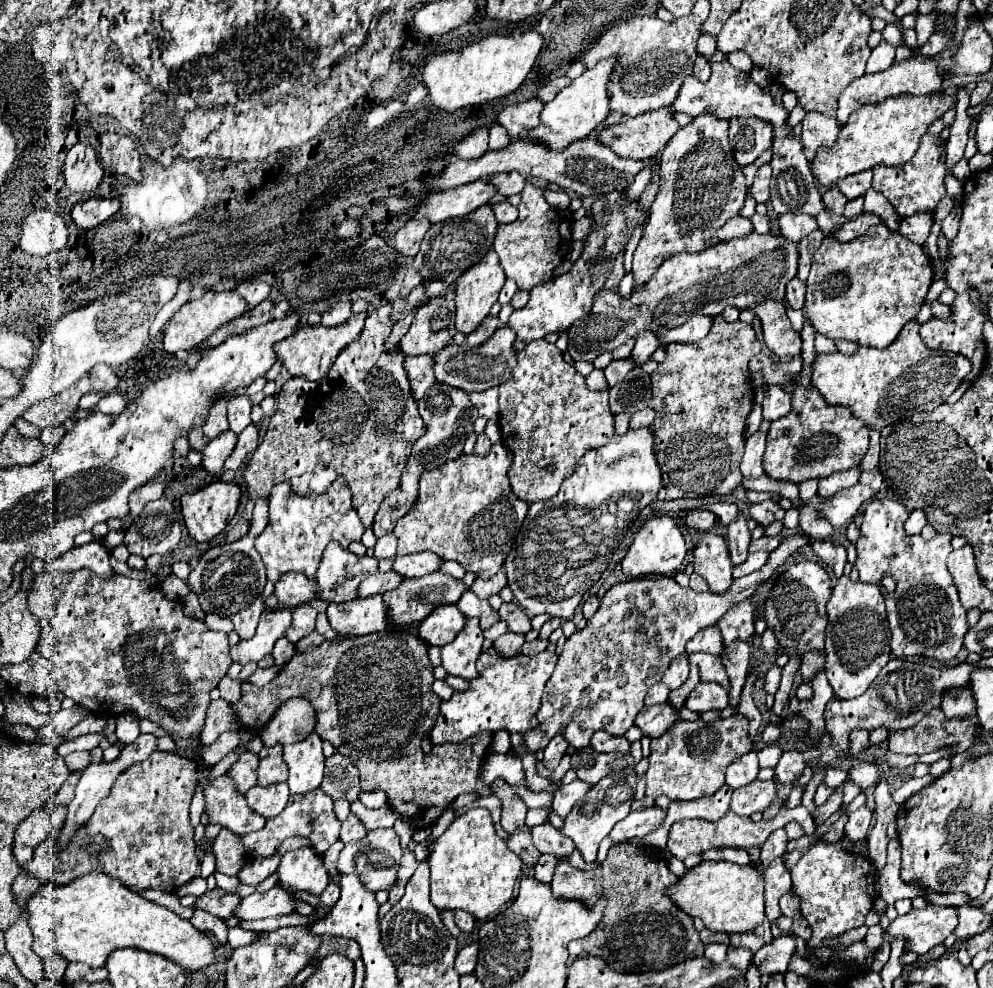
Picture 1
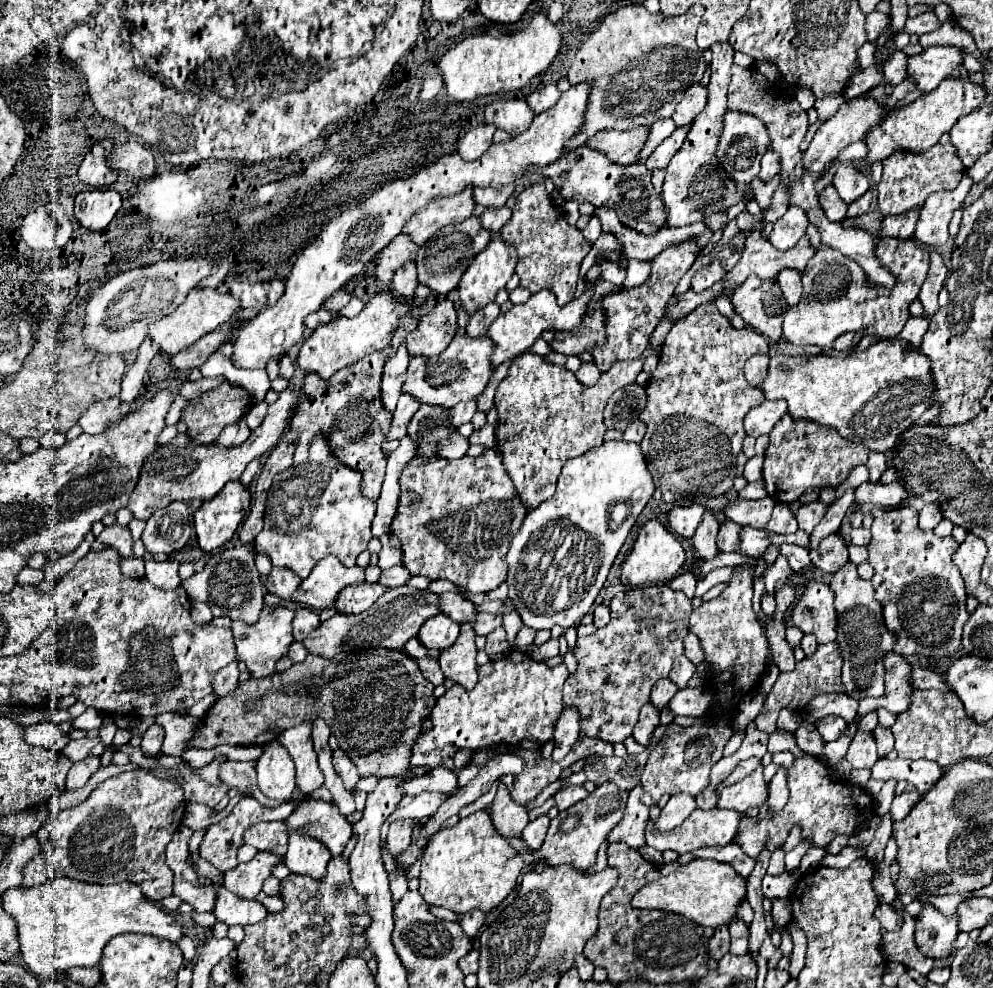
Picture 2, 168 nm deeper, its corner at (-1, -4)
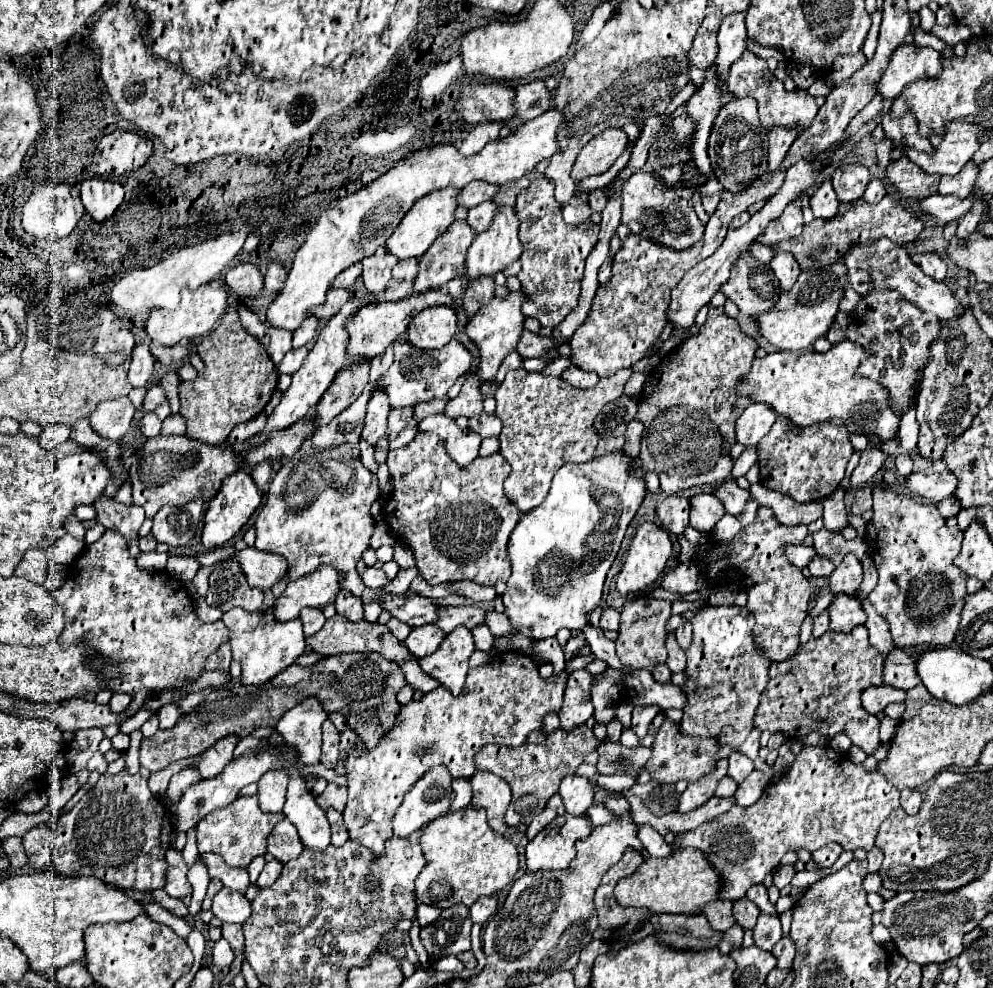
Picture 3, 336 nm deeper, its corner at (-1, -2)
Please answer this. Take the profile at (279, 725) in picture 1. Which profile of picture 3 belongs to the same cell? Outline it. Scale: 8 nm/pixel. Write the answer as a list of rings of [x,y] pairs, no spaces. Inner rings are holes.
[[[326,720],[322,724],[322,764],[330,770],[336,768],[338,764],[338,742],[340,742],[340,734],[338,730],[332,726],[330,720]]]

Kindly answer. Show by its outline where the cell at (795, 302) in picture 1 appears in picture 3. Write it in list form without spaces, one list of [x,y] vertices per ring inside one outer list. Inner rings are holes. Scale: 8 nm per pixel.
[[[780,252],[780,254],[776,254],[776,256],[772,258],[770,266],[772,266],[776,278],[780,280],[780,288],[782,288],[784,292],[790,290],[790,288],[794,286],[796,278],[798,278],[798,274],[800,274],[800,266],[798,266],[798,262],[794,260],[794,256],[788,254],[788,252]]]

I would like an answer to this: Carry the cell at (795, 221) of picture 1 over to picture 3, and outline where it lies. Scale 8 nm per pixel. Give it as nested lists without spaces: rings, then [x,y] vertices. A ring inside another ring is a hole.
[[[790,202],[790,206],[786,206],[784,214],[764,230],[764,234],[760,236],[760,242],[776,244],[780,240],[798,238],[798,234],[802,234],[802,210],[800,210],[800,206]]]

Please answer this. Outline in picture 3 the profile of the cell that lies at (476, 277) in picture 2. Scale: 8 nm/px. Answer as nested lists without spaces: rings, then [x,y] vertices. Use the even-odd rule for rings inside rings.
[[[500,206],[500,214],[494,218],[490,228],[478,234],[470,244],[470,250],[466,254],[466,276],[470,280],[482,276],[494,278],[498,272],[504,272],[508,266],[518,262],[520,254],[522,254],[522,242],[518,236],[518,218],[510,206]]]

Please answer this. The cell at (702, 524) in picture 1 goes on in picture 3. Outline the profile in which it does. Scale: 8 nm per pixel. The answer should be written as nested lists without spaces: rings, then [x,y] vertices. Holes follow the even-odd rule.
[[[668,496],[658,504],[656,514],[666,530],[680,536],[690,524],[690,500],[684,496]]]

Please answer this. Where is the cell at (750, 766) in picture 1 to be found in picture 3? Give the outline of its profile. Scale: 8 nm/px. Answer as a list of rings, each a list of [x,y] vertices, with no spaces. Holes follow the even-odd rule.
[[[736,750],[728,756],[728,760],[730,760],[728,774],[736,784],[742,784],[748,778],[748,774],[754,770],[754,762]]]

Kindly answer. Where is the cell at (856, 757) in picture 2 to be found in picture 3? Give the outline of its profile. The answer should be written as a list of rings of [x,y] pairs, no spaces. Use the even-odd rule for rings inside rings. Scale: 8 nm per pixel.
[[[856,626],[846,634],[838,634],[828,630],[820,638],[810,638],[806,644],[800,644],[796,654],[786,662],[772,662],[770,666],[770,680],[766,690],[760,696],[760,706],[756,710],[754,726],[762,732],[784,732],[786,736],[802,736],[808,732],[822,732],[826,736],[834,736],[844,732],[854,746],[860,746],[866,756],[872,756],[880,746],[878,726],[880,720],[868,714],[860,704],[860,694],[864,688],[882,682],[882,658],[868,642],[868,630],[864,626]]]

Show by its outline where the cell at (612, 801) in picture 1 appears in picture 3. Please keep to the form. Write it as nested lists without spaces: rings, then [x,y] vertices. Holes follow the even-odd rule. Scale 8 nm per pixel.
[[[560,814],[526,846],[526,868],[536,870],[562,870],[570,864],[570,848],[580,838],[588,838],[592,824],[586,814],[570,816]]]

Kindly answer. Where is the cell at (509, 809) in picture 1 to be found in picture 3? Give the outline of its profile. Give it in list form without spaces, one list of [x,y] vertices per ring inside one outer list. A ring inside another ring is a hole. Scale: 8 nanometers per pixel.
[[[476,770],[470,778],[472,782],[472,806],[484,808],[488,812],[488,824],[498,834],[514,834],[514,826],[504,822],[504,814],[512,800],[510,786],[496,774]]]

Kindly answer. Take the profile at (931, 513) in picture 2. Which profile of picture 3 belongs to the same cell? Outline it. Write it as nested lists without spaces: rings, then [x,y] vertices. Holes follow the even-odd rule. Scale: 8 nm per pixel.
[[[948,496],[948,498],[940,500],[940,502],[936,504],[936,508],[940,510],[942,518],[952,518],[952,516],[956,516],[956,514],[960,512],[960,504],[958,504],[958,500],[956,500],[954,496]]]

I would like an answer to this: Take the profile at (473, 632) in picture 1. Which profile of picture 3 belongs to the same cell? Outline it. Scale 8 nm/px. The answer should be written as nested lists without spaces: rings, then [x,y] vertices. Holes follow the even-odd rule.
[[[458,626],[444,638],[434,654],[420,658],[418,664],[426,674],[440,680],[442,686],[452,692],[452,696],[458,696],[462,692],[468,674],[468,658],[472,656],[474,648],[472,632]]]

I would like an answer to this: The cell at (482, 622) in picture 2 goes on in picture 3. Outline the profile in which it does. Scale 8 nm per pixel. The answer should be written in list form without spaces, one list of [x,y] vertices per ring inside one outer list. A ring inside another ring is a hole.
[[[446,606],[440,610],[440,618],[436,620],[436,624],[448,634],[456,626],[466,626],[472,630],[484,620],[486,620],[486,610],[480,606]]]

